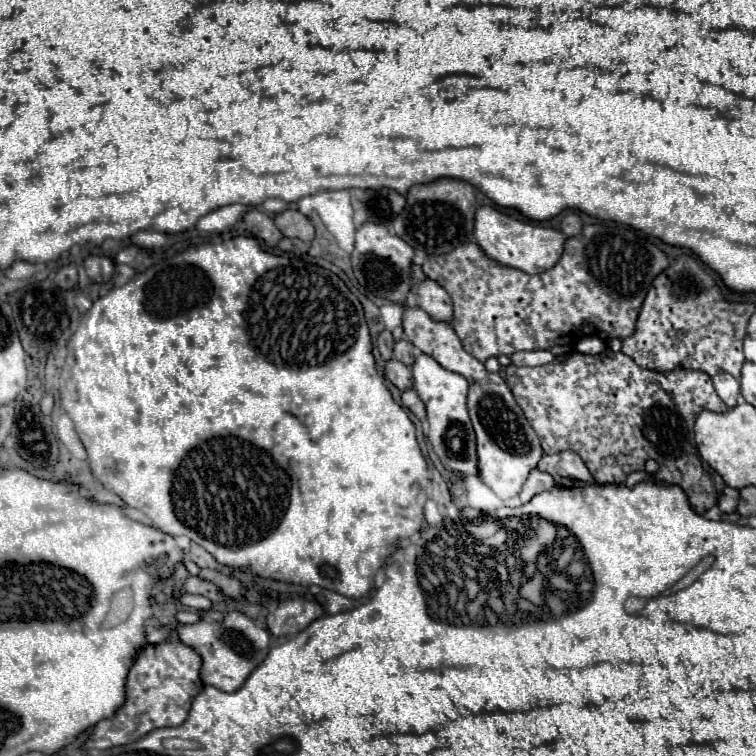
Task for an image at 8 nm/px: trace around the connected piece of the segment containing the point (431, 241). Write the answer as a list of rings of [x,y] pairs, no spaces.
[[[438,178],[428,184],[416,184],[406,194],[404,210],[392,220],[396,236],[404,238],[412,248],[426,254],[448,254],[456,246],[470,242],[474,234],[476,196],[474,186],[456,178]]]

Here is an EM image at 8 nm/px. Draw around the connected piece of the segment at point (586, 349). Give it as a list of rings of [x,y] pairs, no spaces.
[[[598,336],[582,338],[582,340],[576,344],[576,350],[582,352],[582,354],[600,354],[604,348],[606,348],[606,344],[604,344],[604,340],[600,340]]]

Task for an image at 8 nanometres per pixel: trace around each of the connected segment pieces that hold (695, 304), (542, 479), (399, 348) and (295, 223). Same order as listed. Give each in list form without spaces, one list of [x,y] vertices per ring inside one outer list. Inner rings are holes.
[[[682,254],[654,278],[644,298],[636,330],[622,342],[622,352],[642,368],[672,370],[684,366],[704,370],[710,376],[724,370],[740,378],[744,362],[742,340],[752,314],[754,304],[726,300],[712,270],[700,258]]]
[[[534,468],[532,474],[528,476],[526,484],[522,486],[520,500],[522,500],[522,502],[528,502],[534,494],[544,492],[544,490],[550,490],[550,488],[554,488],[554,486],[556,486],[556,482],[554,482],[554,478],[552,478],[548,472],[542,472],[542,470]]]
[[[398,340],[394,344],[394,358],[404,362],[406,366],[412,366],[412,362],[414,362],[414,346],[412,346],[412,342]]]
[[[288,208],[288,210],[280,212],[274,220],[276,220],[276,226],[280,228],[280,232],[288,238],[300,238],[306,242],[310,242],[314,238],[314,226],[296,208]]]

